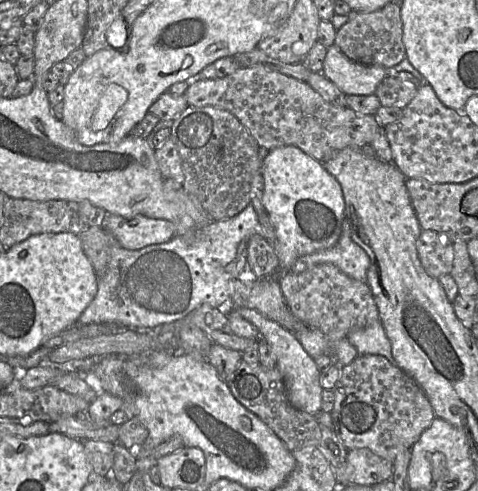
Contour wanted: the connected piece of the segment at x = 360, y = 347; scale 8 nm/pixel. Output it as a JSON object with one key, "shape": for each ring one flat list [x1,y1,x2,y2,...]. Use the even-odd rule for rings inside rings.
{"shape":[[381,320,368,327,351,331,347,338,356,348,358,355,380,355,395,364,392,344]]}

